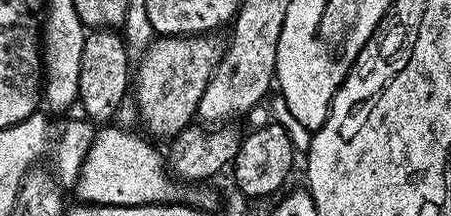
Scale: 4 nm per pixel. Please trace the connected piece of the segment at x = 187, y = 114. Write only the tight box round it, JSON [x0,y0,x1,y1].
[133,34,224,136]

